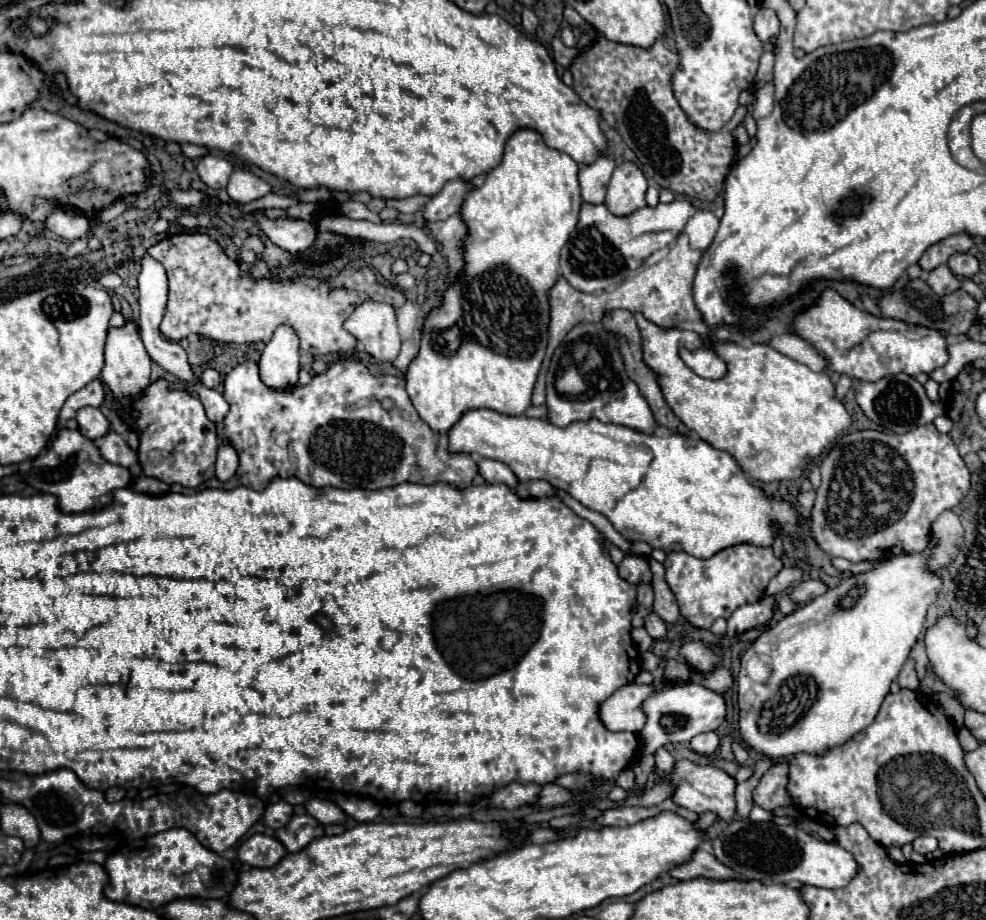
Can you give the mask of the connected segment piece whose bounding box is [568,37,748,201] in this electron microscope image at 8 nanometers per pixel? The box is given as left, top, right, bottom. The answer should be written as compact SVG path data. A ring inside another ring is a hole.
M600 37L598 43L578 55L568 69L574 75L574 91L586 105L598 111L608 123L612 123L614 115L618 133L636 153L650 179L664 189L690 195L692 199L716 201L736 155L732 129L746 117L746 105L740 105L732 121L720 131L712 133L698 129L682 111L678 99L674 99L670 79L678 69L678 55L666 49L662 39L650 49L640 49ZM624 93L628 99L622 99Z

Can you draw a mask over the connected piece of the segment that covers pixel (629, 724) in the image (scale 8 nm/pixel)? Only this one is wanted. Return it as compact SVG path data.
M630 683L620 687L614 695L610 695L600 705L600 719L610 731L634 731L640 733L646 723L646 713L642 711L642 703L654 693L666 687L668 683L650 683L638 685Z

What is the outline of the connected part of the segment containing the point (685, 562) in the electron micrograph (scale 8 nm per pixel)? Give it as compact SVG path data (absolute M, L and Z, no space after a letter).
M738 543L718 551L708 559L696 559L684 551L672 551L666 555L666 583L676 595L680 613L698 629L710 629L718 617L728 619L740 605L754 603L766 591L768 581L782 569L772 547L756 547L750 543Z

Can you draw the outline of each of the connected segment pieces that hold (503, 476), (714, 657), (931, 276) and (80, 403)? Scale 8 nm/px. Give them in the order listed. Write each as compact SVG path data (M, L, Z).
M480 459L478 461L478 469L480 469L480 475L488 481L488 483L504 483L508 485L510 489L516 489L518 487L518 479L516 475L512 473L512 469L502 463L502 461L496 461L496 459Z
M696 641L682 645L680 653L698 671L712 671L722 661L716 652L710 651L704 643L696 643Z
M940 265L928 273L926 283L930 283L930 289L936 295L948 295L960 287L960 281L952 275L952 271L946 265Z
M94 379L86 387L82 387L80 391L76 391L74 395L70 395L66 399L66 403L64 403L62 411L60 411L60 421L66 421L66 419L74 417L76 411L82 409L82 407L88 407L88 405L100 407L104 403L104 399L106 399L106 391L104 391L102 381Z

